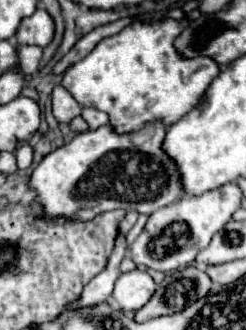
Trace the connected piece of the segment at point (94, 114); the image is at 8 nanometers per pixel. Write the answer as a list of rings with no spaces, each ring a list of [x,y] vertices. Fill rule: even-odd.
[[[82,108],[82,118],[88,122],[90,130],[94,128],[100,128],[104,124],[108,124],[108,116],[96,108]]]

